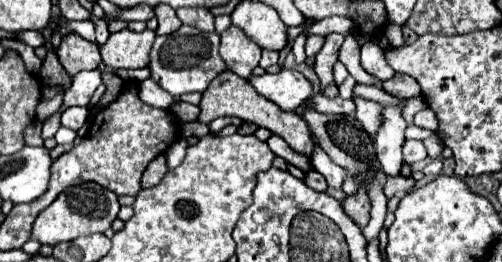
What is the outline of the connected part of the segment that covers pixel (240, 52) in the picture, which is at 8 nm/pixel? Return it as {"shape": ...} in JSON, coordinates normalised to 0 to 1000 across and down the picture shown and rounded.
{"shape":[[[470,99],[446,115],[438,145],[438,214],[446,221],[454,267],[482,298],[498,298],[502,267],[518,237],[518,176],[494,153],[494,137],[486,137],[486,122]]]}

